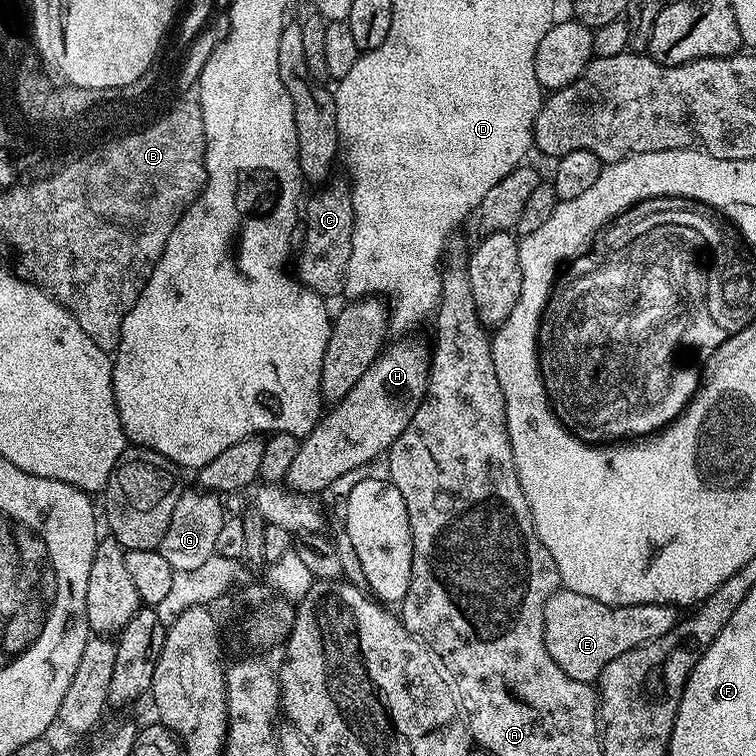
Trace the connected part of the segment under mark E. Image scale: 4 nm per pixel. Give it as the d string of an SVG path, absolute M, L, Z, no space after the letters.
M561 587L546 602L544 641L550 658L558 662L562 671L578 682L592 684L599 681L604 667L614 662L618 654L626 654L646 642L654 642L654 638L662 638L662 634L670 634L677 621L677 609L670 604L603 604L586 598L586 594Z

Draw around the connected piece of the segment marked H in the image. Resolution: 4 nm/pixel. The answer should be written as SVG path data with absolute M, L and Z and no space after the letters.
M400 338L397 344L385 347L376 361L366 370L362 378L354 384L345 397L331 405L330 412L325 411L314 426L310 435L303 437L298 446L298 454L288 471L287 487L301 494L327 493L342 474L350 474L360 470L363 464L385 455L392 443L400 437L402 430L410 426L410 418L414 418L414 410L422 402L428 385L428 366L430 363L430 348L427 343L419 344L416 340Z

